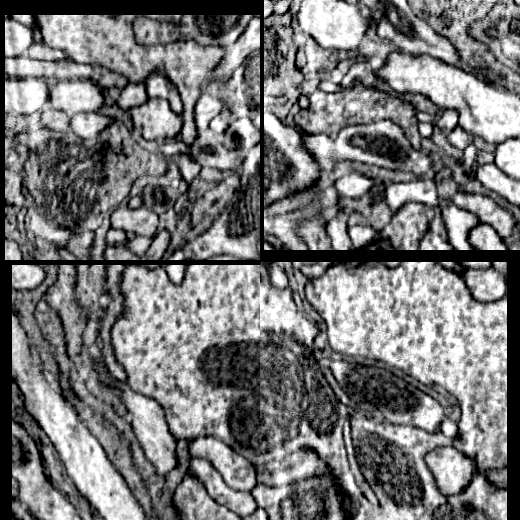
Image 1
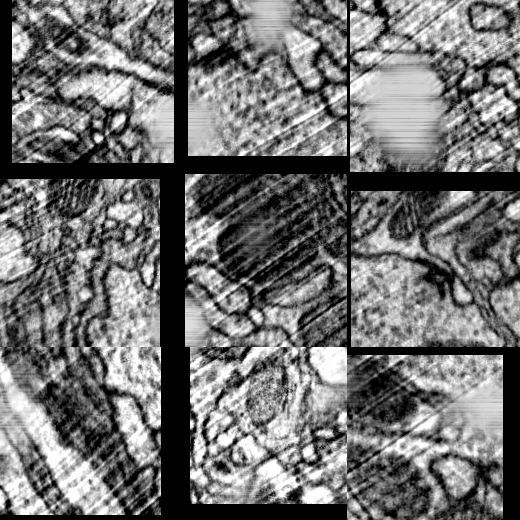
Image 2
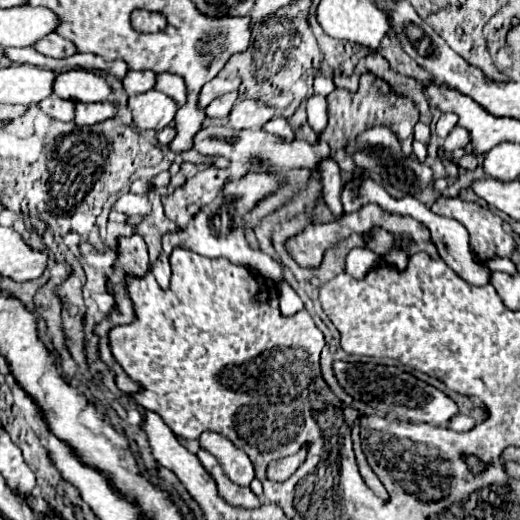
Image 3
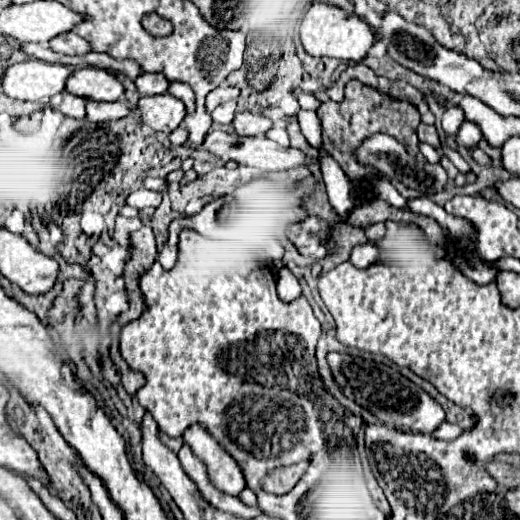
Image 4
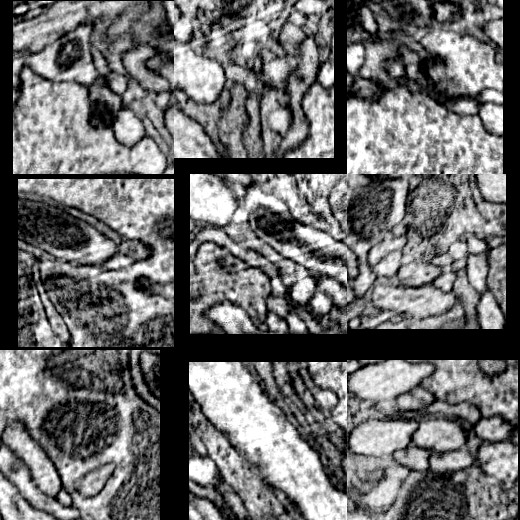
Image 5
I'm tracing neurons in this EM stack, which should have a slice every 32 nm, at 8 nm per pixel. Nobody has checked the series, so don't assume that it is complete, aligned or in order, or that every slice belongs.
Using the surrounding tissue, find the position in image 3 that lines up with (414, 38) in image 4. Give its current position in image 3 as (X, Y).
(427, 36)

